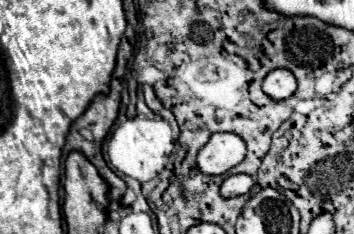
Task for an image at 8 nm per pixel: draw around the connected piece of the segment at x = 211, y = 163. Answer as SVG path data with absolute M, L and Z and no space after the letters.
M218 132L212 134L206 146L200 148L196 164L200 172L216 176L232 170L236 164L244 160L244 156L246 156L246 144L240 136L230 132Z

